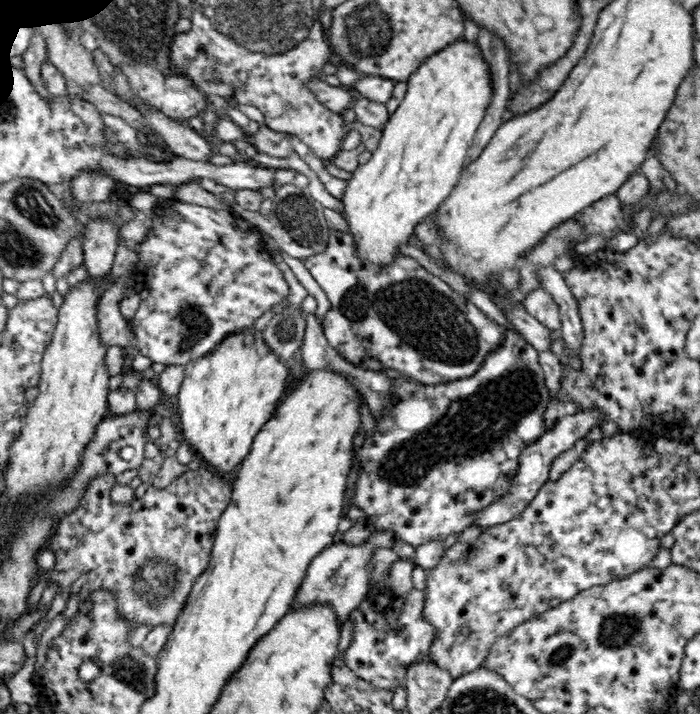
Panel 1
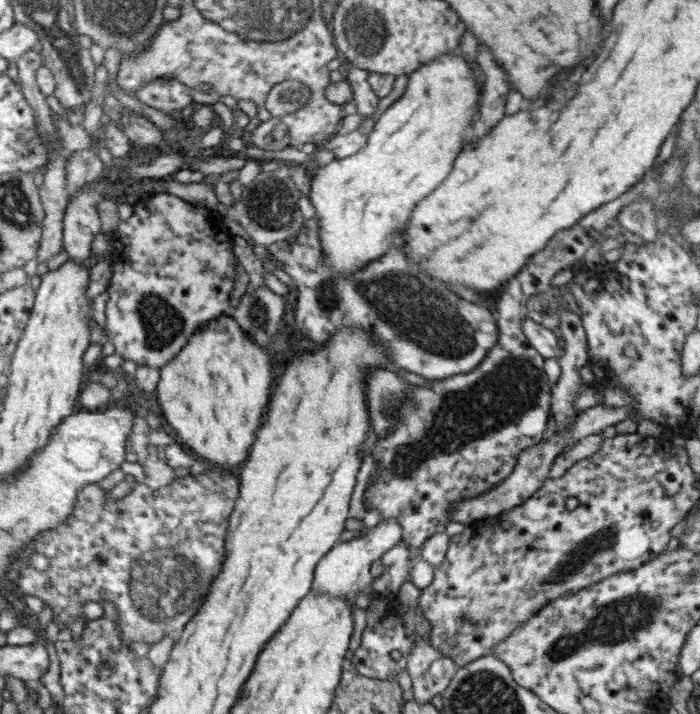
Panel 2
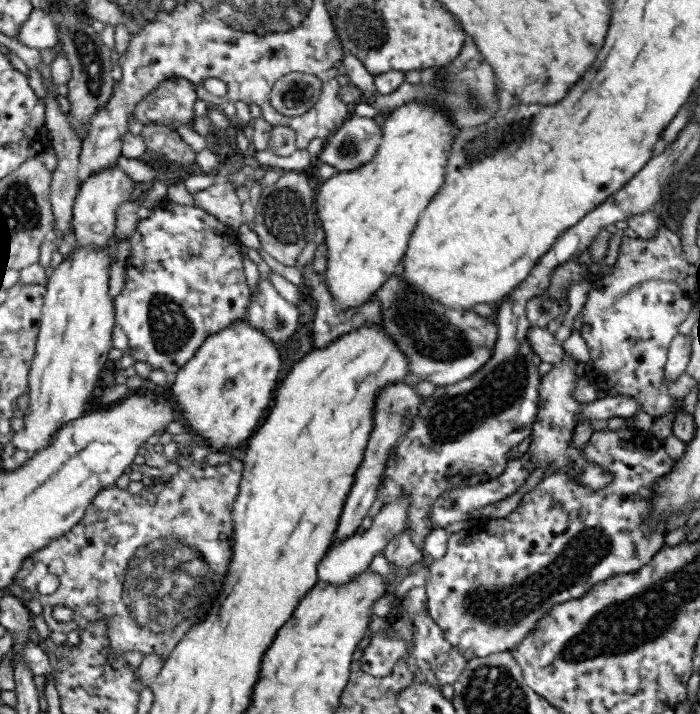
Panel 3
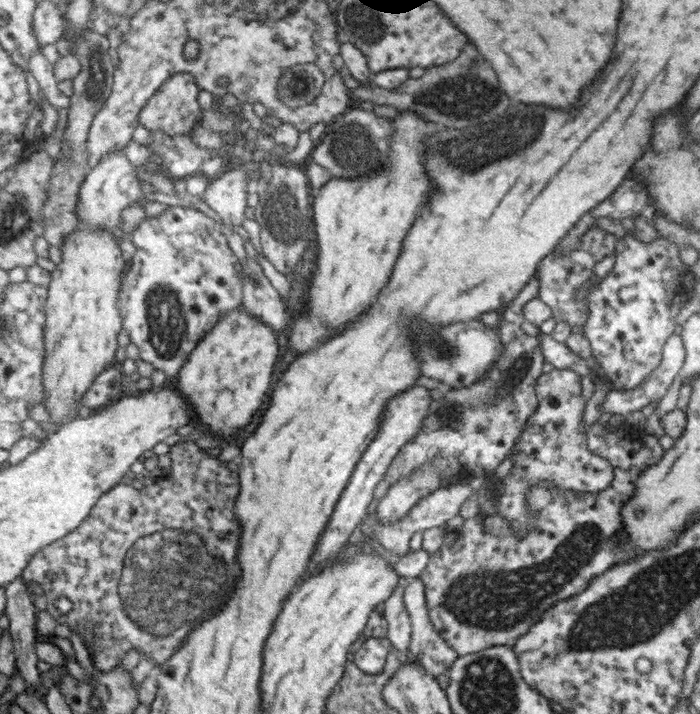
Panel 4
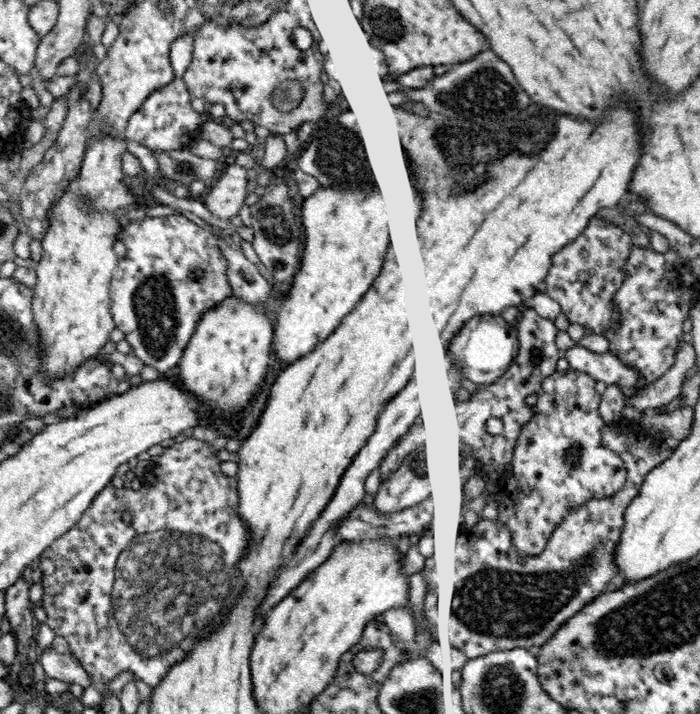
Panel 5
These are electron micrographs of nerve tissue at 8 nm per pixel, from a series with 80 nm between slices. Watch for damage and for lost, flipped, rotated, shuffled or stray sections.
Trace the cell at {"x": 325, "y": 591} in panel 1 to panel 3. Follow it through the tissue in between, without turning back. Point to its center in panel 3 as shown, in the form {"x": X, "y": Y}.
{"x": 345, "y": 562}

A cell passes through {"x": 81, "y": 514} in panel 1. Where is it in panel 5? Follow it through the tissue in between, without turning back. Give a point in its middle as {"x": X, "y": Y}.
{"x": 140, "y": 599}

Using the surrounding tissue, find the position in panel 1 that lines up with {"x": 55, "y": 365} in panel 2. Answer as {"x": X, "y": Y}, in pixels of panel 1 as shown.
{"x": 86, "y": 366}

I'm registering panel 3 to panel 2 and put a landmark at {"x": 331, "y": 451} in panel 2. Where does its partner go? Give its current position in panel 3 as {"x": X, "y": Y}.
{"x": 326, "y": 448}

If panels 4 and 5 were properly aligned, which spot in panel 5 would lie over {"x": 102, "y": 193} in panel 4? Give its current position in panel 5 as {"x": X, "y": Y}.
{"x": 90, "y": 194}

